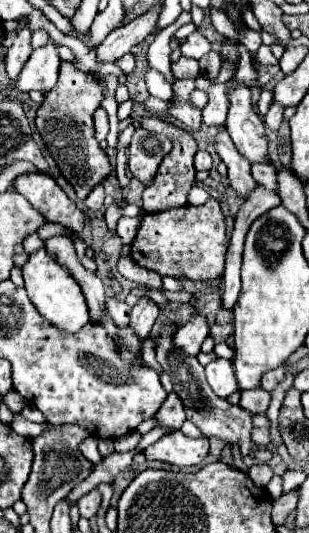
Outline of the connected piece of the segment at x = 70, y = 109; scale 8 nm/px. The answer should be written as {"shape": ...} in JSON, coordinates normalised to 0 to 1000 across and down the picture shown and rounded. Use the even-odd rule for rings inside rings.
{"shape":[[[239,116],[194,120],[194,143],[181,161],[149,176],[136,199],[117,210],[117,240],[155,274],[162,289],[175,293],[201,326],[239,349],[252,371],[278,371],[304,345],[330,341],[356,326],[356,304],[337,281],[317,274],[304,259],[304,233],[298,214],[337,188],[337,158],[317,146],[291,146],[291,139],[252,131]]]}

